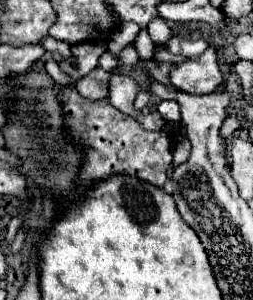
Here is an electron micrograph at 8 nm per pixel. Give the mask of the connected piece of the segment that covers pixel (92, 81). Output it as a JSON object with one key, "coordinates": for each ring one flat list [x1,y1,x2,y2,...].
{"coordinates":[[94,69,90,75,82,77,76,83,76,89,80,89,82,97,92,97,92,99,106,97,108,95,108,77,110,77,110,73,106,73,104,69]]}

